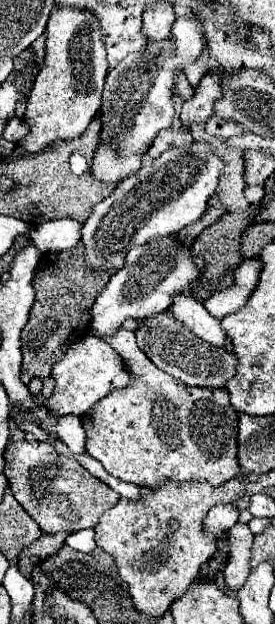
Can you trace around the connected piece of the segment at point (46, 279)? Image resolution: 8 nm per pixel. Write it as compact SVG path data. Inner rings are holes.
M83 245L61 251L61 253L45 253L39 259L33 289L35 303L31 307L31 317L21 331L23 343L23 363L21 363L21 381L27 385L31 379L47 379L57 361L63 359L65 351L71 343L87 335L87 315L97 295L105 289L105 283L111 279L115 271L87 271L83 261Z

